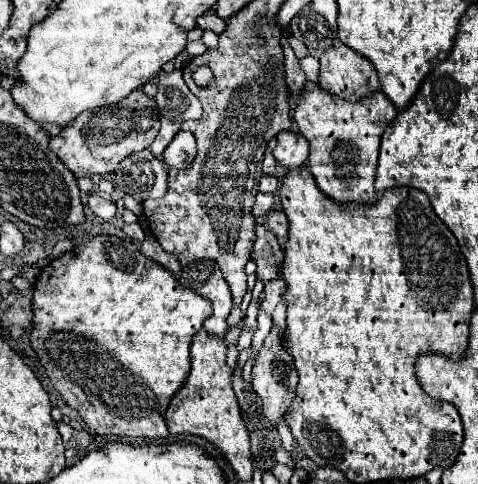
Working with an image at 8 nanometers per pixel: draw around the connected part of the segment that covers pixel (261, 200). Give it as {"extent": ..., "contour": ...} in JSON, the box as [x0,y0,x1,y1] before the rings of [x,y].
{"extent":[252,193,274,223],"contour":[[[258,193],[256,195],[256,203],[254,203],[254,209],[252,209],[256,223],[264,221],[264,215],[272,209],[272,203],[274,203],[274,195],[270,195],[270,193]]]}

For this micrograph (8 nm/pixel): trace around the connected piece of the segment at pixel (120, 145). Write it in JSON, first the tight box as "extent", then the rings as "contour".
{"extent":[50,89,160,177],"contour":[[[142,89],[132,91],[126,99],[114,107],[98,107],[80,113],[70,125],[66,125],[60,135],[50,137],[50,151],[70,169],[76,177],[94,177],[114,173],[120,161],[144,151],[152,145],[160,131],[160,111],[152,97]]]}

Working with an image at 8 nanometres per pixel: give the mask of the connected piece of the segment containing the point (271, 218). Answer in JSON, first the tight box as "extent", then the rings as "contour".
{"extent":[268,209,288,239],"contour":[[[276,209],[276,211],[270,211],[268,213],[268,227],[282,239],[288,237],[288,219],[286,219],[286,213]]]}

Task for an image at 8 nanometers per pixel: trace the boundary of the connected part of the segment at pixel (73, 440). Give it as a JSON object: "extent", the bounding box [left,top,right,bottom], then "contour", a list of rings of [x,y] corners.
{"extent":[58,423,94,465],"contour":[[[58,423],[58,431],[60,431],[64,447],[66,447],[66,463],[68,465],[76,463],[90,449],[90,445],[94,443],[94,437],[90,433],[76,431],[66,423]]]}

